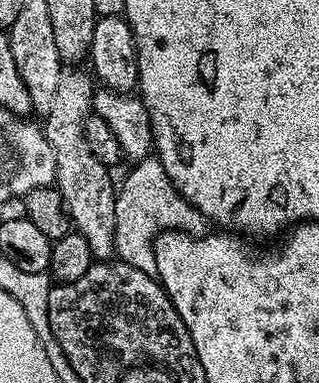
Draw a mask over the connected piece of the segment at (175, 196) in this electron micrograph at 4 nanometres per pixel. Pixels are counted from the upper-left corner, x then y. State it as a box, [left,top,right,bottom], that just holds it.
[114,156,210,275]

